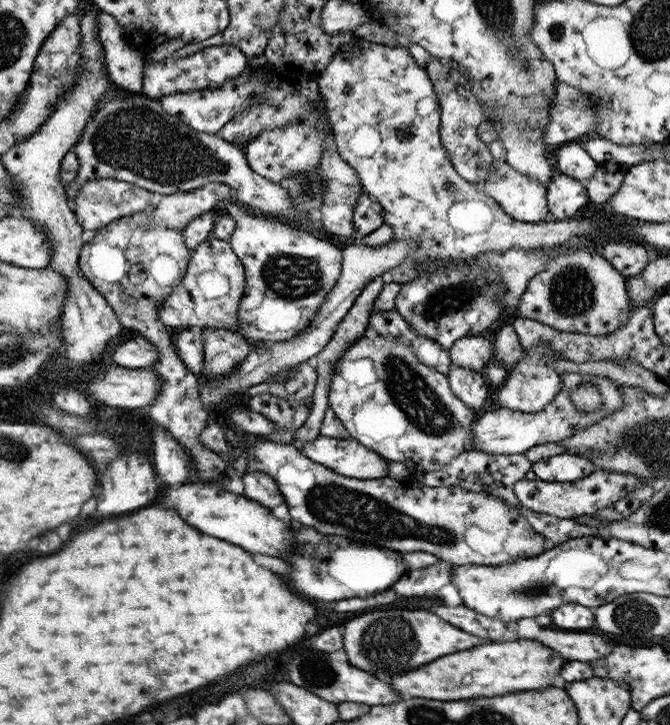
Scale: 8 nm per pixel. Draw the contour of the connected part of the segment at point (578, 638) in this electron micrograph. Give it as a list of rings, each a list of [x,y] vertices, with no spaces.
[[[543,627],[532,640],[542,642],[544,646],[556,650],[566,660],[590,662],[611,654],[610,643],[604,642],[600,636],[582,634],[582,632],[566,632],[566,629]]]

